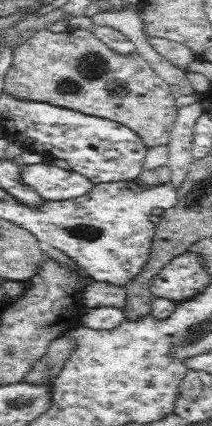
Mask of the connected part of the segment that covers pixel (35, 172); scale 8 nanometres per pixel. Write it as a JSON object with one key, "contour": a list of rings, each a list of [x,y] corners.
{"contour":[[[46,163],[19,166],[18,178],[44,201],[50,202],[73,201],[84,197],[94,185],[77,172]]]}

